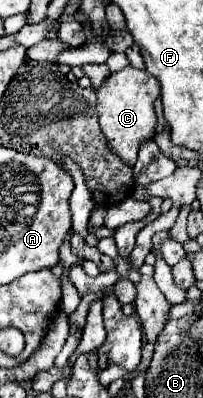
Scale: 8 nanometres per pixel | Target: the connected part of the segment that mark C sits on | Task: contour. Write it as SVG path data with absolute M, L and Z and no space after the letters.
M131 65L117 73L111 73L103 81L103 85L97 89L99 125L103 129L109 149L115 155L119 155L127 165L135 165L139 145L145 139L151 139L155 135L157 115L155 115L153 103L159 97L159 93L161 93L159 81L155 77L151 77L147 71L139 71Z

